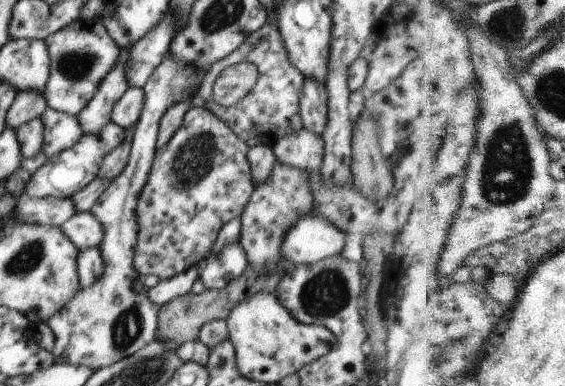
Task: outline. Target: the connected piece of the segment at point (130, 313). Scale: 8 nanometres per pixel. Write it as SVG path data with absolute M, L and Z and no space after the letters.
M167 55L142 87L144 108L133 129L127 167L105 188L89 211L104 229L104 238L99 247L104 259L103 275L91 287L80 289L68 305L47 323L55 338L52 351L55 364L73 364L89 370L100 370L133 355L156 338L161 306L149 299L146 289L142 292L133 290L133 283L140 279L134 268L138 238L136 207L153 163L161 118L180 99L183 102L191 101L205 76L203 68L194 68Z

